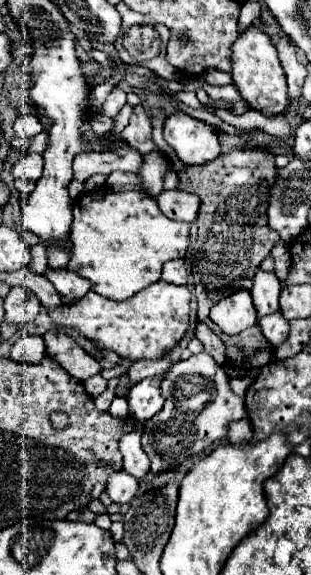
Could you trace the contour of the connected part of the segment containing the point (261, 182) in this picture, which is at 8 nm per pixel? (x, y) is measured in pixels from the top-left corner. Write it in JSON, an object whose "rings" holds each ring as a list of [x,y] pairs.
{"rings":[[[233,148],[229,154],[219,156],[213,164],[183,166],[177,172],[177,176],[179,176],[177,190],[189,192],[201,198],[201,208],[197,214],[199,234],[197,234],[195,250],[191,252],[191,272],[195,282],[199,316],[207,318],[211,306],[215,306],[225,296],[231,296],[237,290],[251,290],[253,276],[259,264],[269,256],[271,248],[279,240],[279,234],[269,230],[267,216],[265,216],[269,186],[275,182],[275,176],[277,176],[275,156],[269,154],[267,150],[257,150],[257,148]]]}

